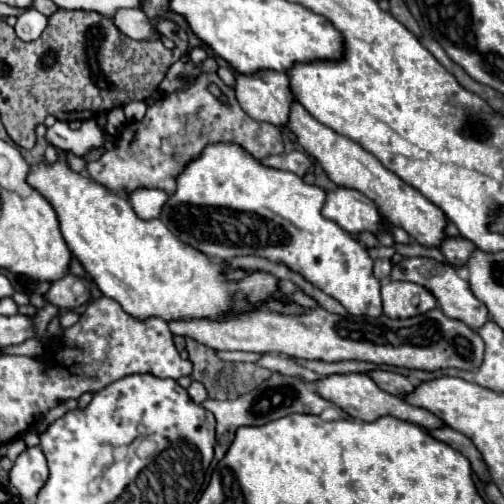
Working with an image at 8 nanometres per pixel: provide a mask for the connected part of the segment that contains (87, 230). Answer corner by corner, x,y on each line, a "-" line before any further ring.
68,152
58,154
54,164
40,162
28,172
26,182
54,206
72,256
92,276
100,292
116,300
130,316
140,320
160,316
166,322
176,318
222,320
228,310
250,310
270,294
288,298
278,292
272,274
264,270
254,274
246,274
240,268
228,270
226,264
216,264
192,246
176,240
158,218
138,218
128,198
74,172
66,156

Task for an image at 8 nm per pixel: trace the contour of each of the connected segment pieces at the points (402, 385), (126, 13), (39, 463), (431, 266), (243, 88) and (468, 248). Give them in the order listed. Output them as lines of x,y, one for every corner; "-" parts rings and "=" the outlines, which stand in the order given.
370,370
368,376
388,394
396,394
400,398
404,398
404,394
414,390
414,384
410,384
402,374
396,372
388,372
388,370
=
122,8
120,12
116,12
116,16
112,16
112,22
128,38
134,38
134,40
154,40
154,38
158,38
158,34
150,26
150,20
146,18
146,14
138,8
132,8
132,10
=
38,446
26,448
14,462
10,470
10,484
20,492
20,496
34,500
40,488
48,480
48,466
42,450
=
404,258
400,264
396,264
392,268
390,274
392,280
408,280
408,282
416,282
424,288
428,288
440,304
440,310
448,316
448,318
456,318
462,320
464,324
468,324
472,330
478,330
480,326
484,326
488,322
488,308
484,306
484,302
480,302
472,290
470,284
458,276
458,272
450,266
450,264
442,264
436,262
432,258
=
260,70
254,74
234,74
234,94
254,120
286,126
294,94
284,72
=
446,236
442,242
440,242
440,252
444,254
444,258
452,264
452,266
464,266
470,252
472,252
474,244
466,238
450,238

